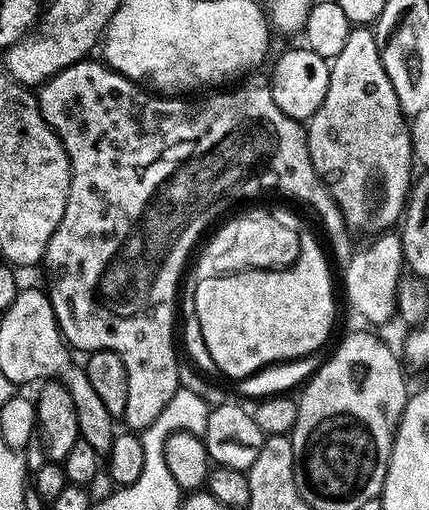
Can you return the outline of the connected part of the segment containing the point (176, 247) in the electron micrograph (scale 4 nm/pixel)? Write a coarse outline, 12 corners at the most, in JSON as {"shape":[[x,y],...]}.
{"shape":[[103,60],[40,111],[70,160],[42,271],[122,422],[181,389],[176,293],[263,190],[344,217],[267,77],[161,96]]}

